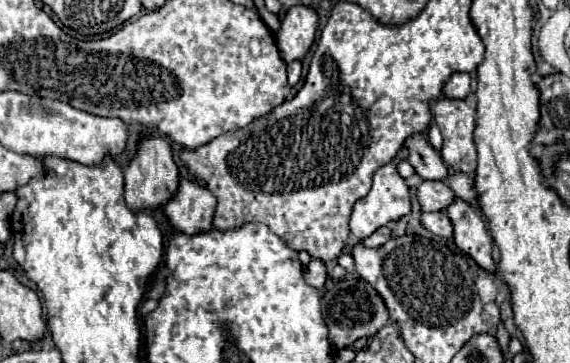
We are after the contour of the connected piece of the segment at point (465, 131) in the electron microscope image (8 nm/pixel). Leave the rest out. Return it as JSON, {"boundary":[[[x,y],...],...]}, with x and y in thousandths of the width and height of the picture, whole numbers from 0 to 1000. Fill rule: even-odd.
{"boundary":[[[774,267],[760,289],[760,328],[777,372],[777,444],[795,471],[830,477],[837,466],[837,410],[830,388],[833,300],[812,273]]]}

